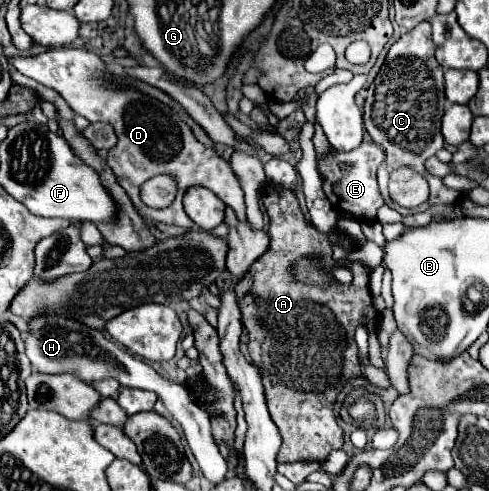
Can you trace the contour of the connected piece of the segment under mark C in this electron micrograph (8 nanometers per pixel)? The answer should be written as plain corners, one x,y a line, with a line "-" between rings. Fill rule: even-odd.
429,22
419,24
419,28
413,28
411,32
403,34
387,52
385,64
377,72
373,84
369,86
369,104
365,104
363,120
369,136
377,146
385,150
385,162
377,170
377,180
381,194
385,198
385,204
395,208
401,214
413,214
413,210
397,206
387,192
389,174
397,168
409,166
423,174
429,182
431,196
427,200
427,206
433,204
457,204
461,202
461,192
451,190
443,184
443,180
427,174
423,162
433,156
439,148
443,148
443,136
441,136
441,116
445,112
445,92
443,92
443,68
435,62
435,44
431,40
431,26

